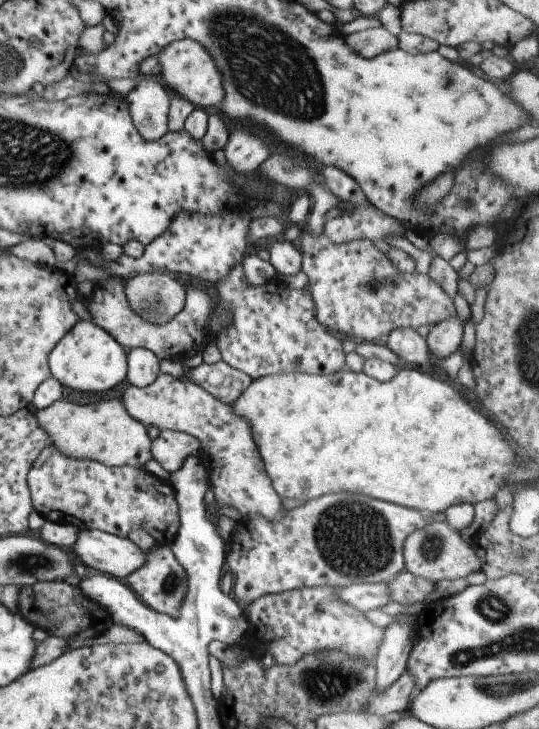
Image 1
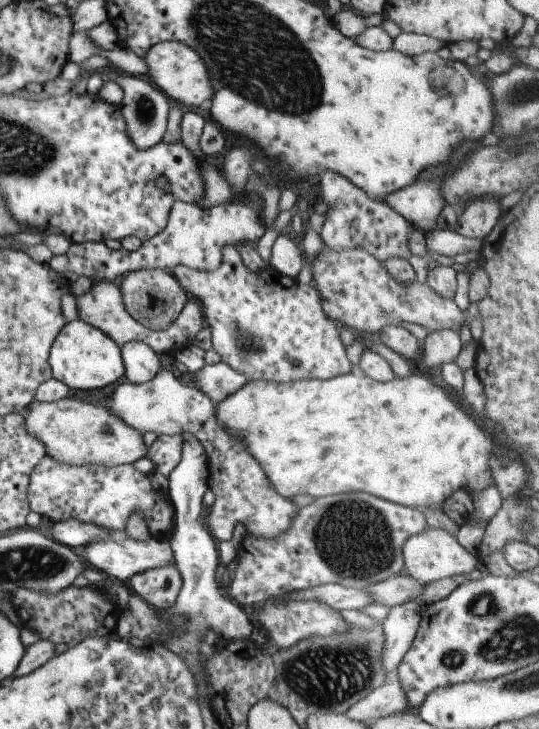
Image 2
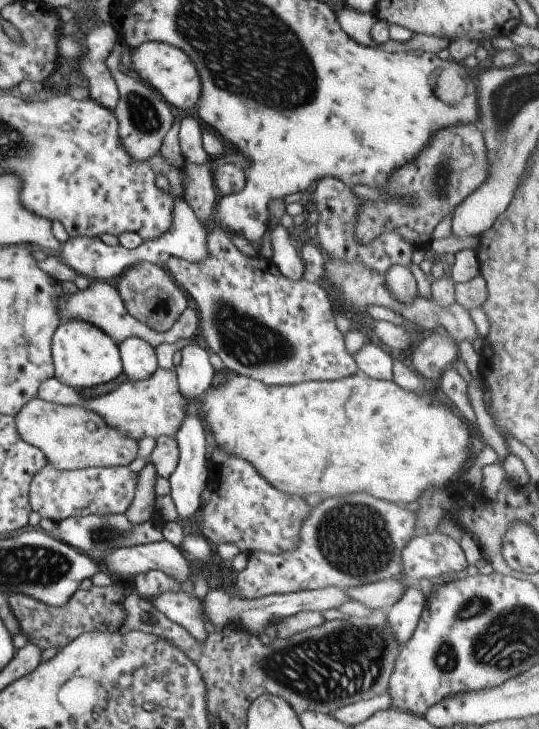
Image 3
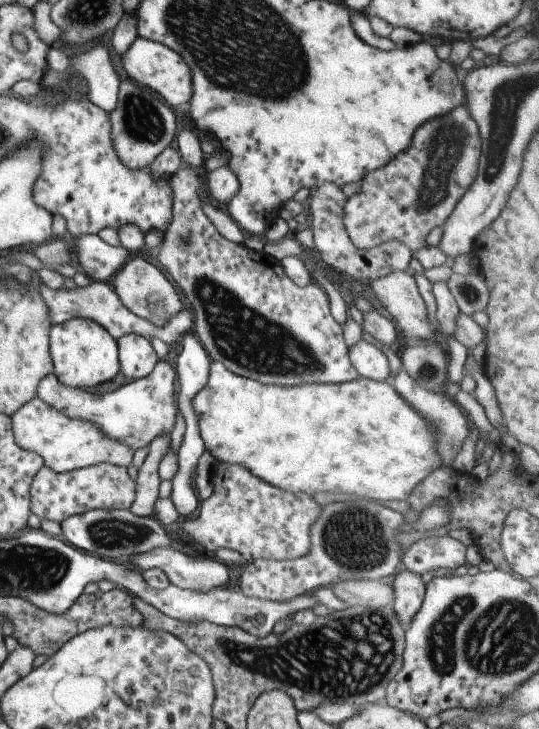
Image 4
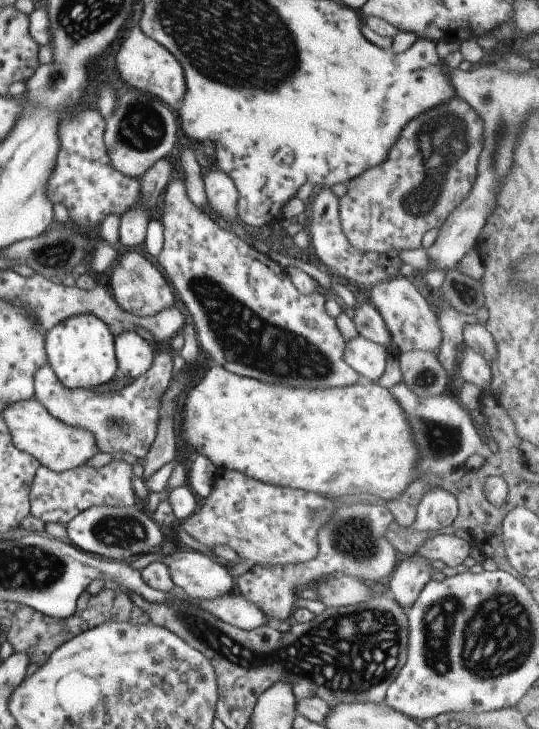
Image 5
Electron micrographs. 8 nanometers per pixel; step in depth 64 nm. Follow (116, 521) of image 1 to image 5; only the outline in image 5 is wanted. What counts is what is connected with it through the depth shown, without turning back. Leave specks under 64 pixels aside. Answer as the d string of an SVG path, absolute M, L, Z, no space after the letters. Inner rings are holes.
M117 459L100 469L81 465L58 473L39 465L28 494L29 513L44 523L57 522L65 526L76 514L95 505L136 504L138 500L131 487L131 477L131 465Z

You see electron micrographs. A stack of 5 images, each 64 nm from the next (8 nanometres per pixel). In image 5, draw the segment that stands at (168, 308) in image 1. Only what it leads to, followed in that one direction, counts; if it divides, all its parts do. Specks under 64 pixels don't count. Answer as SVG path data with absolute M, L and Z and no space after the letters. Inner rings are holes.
M126 250L124 254L116 257L106 287L117 306L134 317L148 317L164 308L173 307L173 300L176 298L171 286L161 275L159 267L154 266L153 262L151 264L147 255L131 250Z

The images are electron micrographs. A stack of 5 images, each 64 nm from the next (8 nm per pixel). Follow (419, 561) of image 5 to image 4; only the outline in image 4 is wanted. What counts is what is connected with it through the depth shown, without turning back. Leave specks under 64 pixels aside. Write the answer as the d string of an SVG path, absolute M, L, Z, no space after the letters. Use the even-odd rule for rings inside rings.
M400 569L390 579L392 587L393 607L400 623L407 626L417 609L421 606L424 595L424 584L420 574Z

